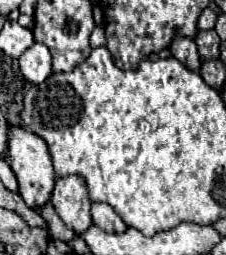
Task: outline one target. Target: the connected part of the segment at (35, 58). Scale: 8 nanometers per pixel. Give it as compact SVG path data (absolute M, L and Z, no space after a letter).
M33 43L21 57L19 57L21 73L31 83L43 83L51 71L51 53L41 43Z

